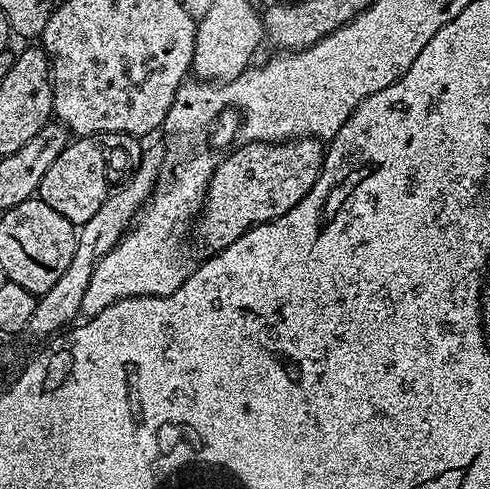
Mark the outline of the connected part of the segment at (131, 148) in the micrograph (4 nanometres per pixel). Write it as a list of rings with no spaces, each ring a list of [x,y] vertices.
[[[94,134],[68,141],[61,156],[49,164],[49,172],[45,172],[37,191],[38,198],[49,204],[53,212],[61,212],[72,226],[83,226],[105,204],[113,190],[111,182],[118,183],[124,176],[135,173],[145,157],[145,149],[139,142],[142,141],[134,134]]]

